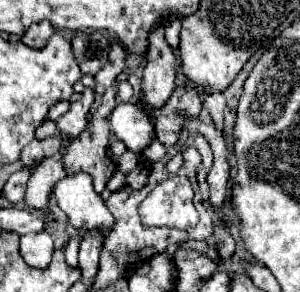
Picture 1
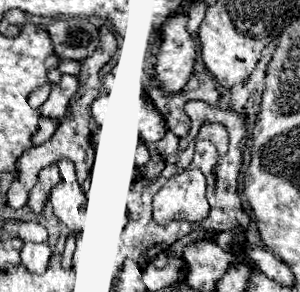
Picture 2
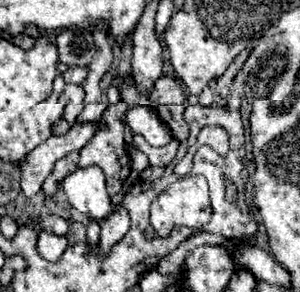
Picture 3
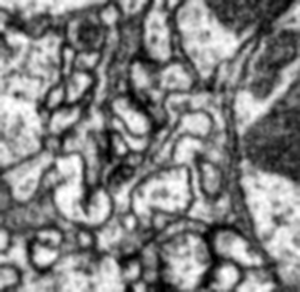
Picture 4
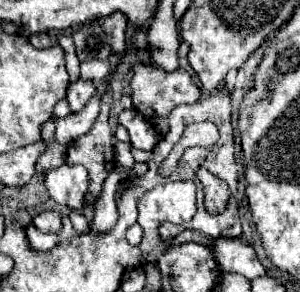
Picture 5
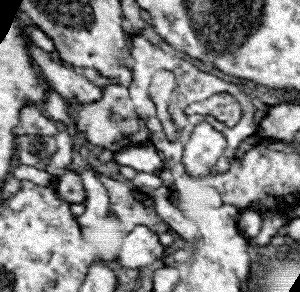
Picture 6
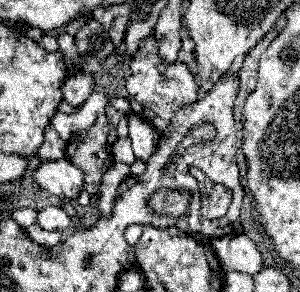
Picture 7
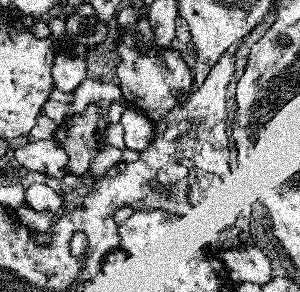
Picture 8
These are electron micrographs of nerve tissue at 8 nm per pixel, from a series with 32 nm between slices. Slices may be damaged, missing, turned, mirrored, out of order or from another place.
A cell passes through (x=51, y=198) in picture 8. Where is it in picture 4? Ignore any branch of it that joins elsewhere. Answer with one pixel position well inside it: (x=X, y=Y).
(x=52, y=237)

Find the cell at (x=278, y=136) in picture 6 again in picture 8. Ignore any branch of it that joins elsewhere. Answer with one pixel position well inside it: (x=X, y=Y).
(x=245, y=264)

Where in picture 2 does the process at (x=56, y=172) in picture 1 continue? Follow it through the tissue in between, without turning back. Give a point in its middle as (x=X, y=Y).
(x=39, y=195)

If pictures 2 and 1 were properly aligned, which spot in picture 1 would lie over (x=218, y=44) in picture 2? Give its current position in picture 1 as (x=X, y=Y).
(x=199, y=50)

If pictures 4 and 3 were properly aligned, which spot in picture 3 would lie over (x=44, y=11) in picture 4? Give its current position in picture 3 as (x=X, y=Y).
(x=35, y=23)

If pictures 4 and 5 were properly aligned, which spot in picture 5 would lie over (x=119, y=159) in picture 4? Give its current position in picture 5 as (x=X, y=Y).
(x=124, y=171)

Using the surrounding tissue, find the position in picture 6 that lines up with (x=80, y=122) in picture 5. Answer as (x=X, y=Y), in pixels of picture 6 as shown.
(x=98, y=202)

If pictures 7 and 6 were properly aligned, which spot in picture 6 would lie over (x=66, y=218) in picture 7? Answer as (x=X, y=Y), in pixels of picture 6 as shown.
(x=171, y=266)

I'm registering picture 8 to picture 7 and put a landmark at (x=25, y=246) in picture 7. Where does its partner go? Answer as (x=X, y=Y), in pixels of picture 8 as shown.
(x=15, y=231)

